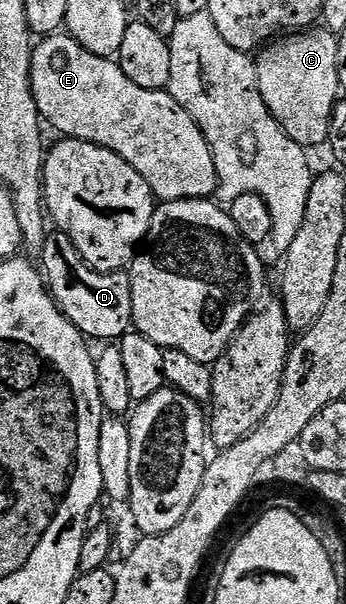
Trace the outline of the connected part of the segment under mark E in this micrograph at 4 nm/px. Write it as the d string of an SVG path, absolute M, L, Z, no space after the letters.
M57 33L41 38L32 49L32 92L34 101L40 110L40 118L61 136L69 139L81 139L99 147L110 149L122 157L150 185L152 194L157 200L170 199L207 199L216 195L216 170L214 157L202 129L174 101L167 90L155 91L142 89L134 85L126 73L122 73L116 59L98 57L67 33Z

